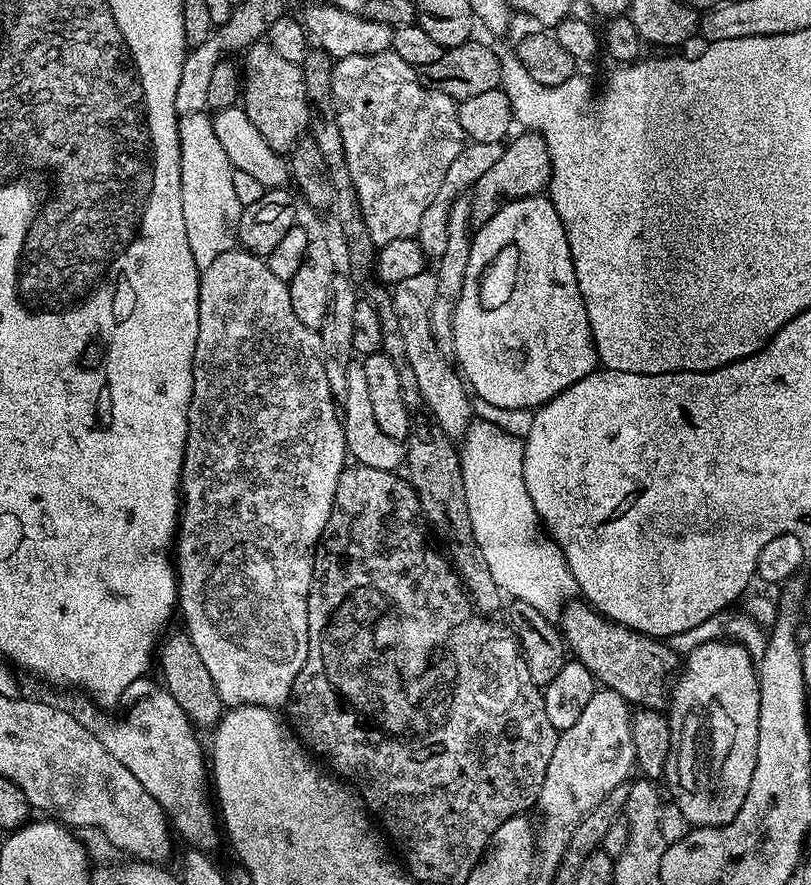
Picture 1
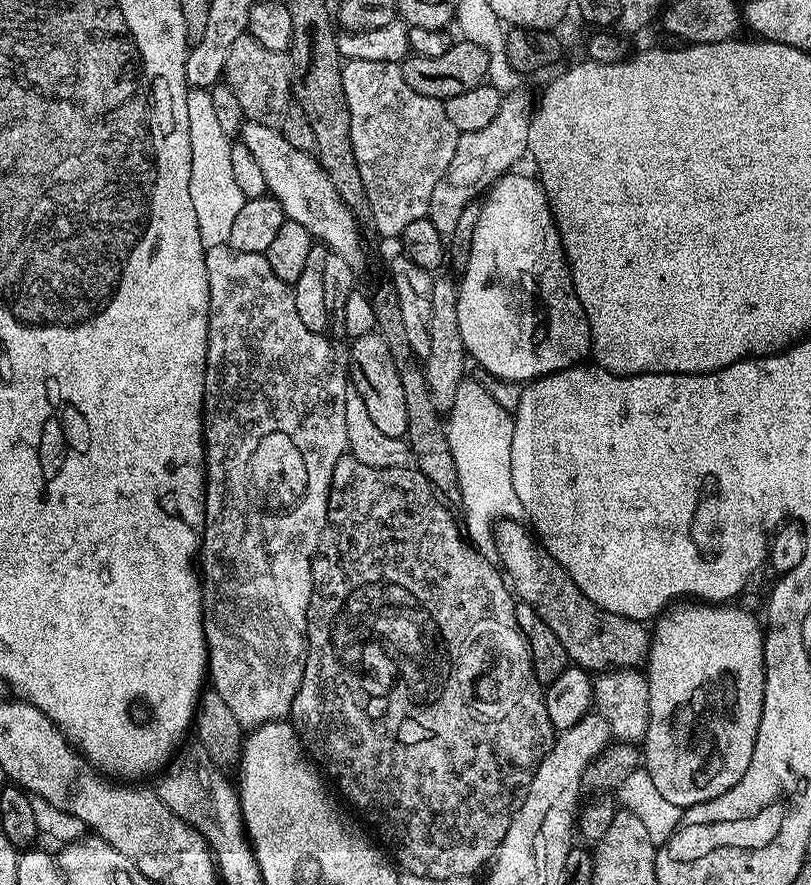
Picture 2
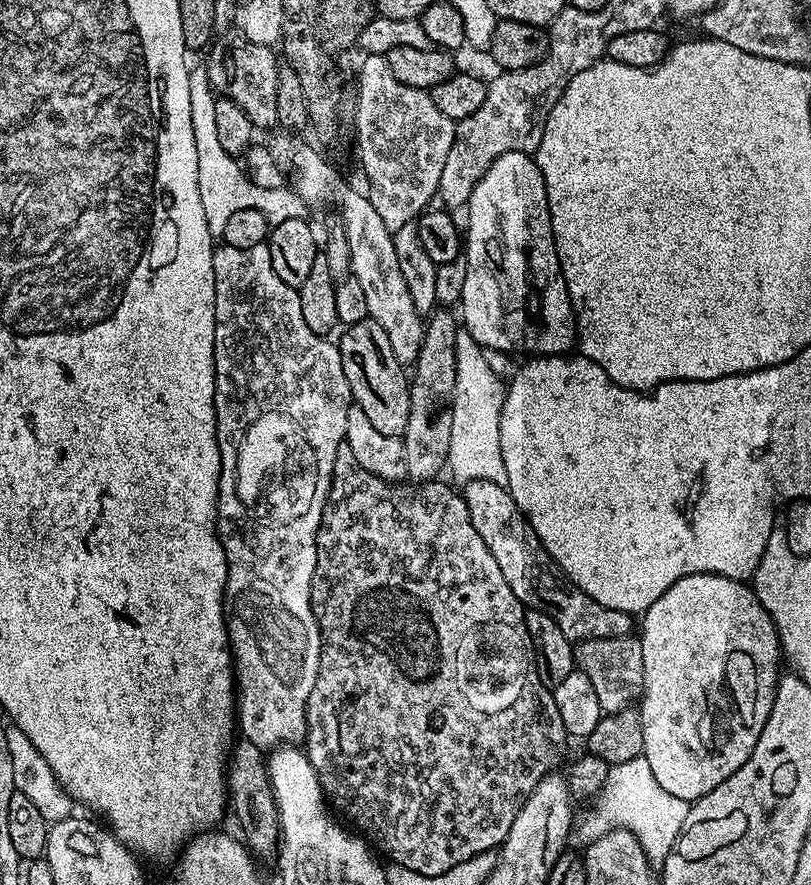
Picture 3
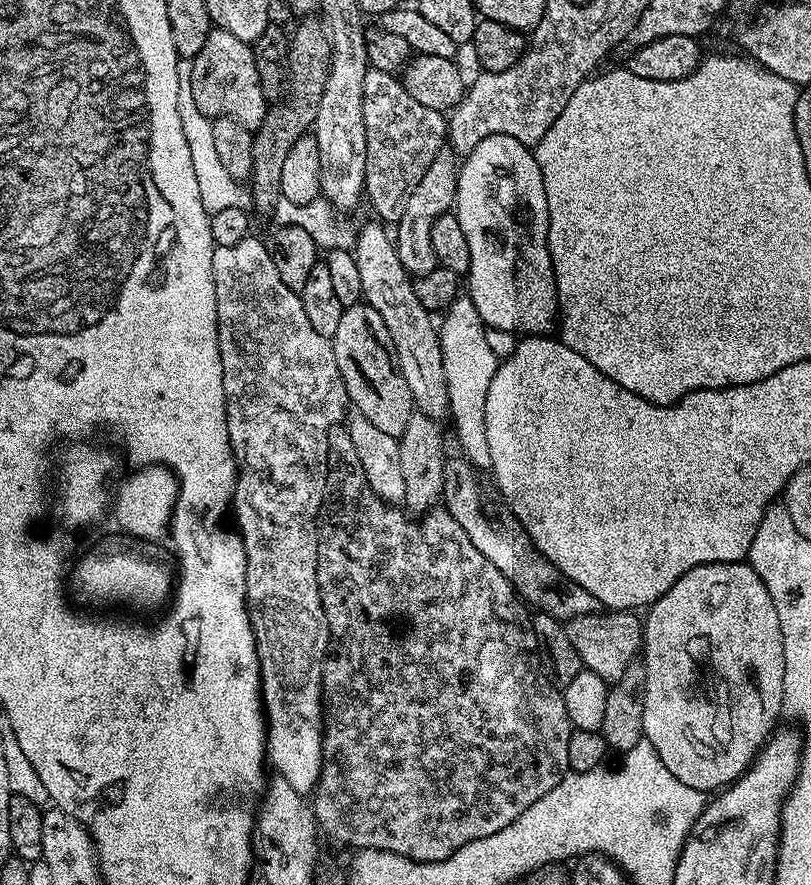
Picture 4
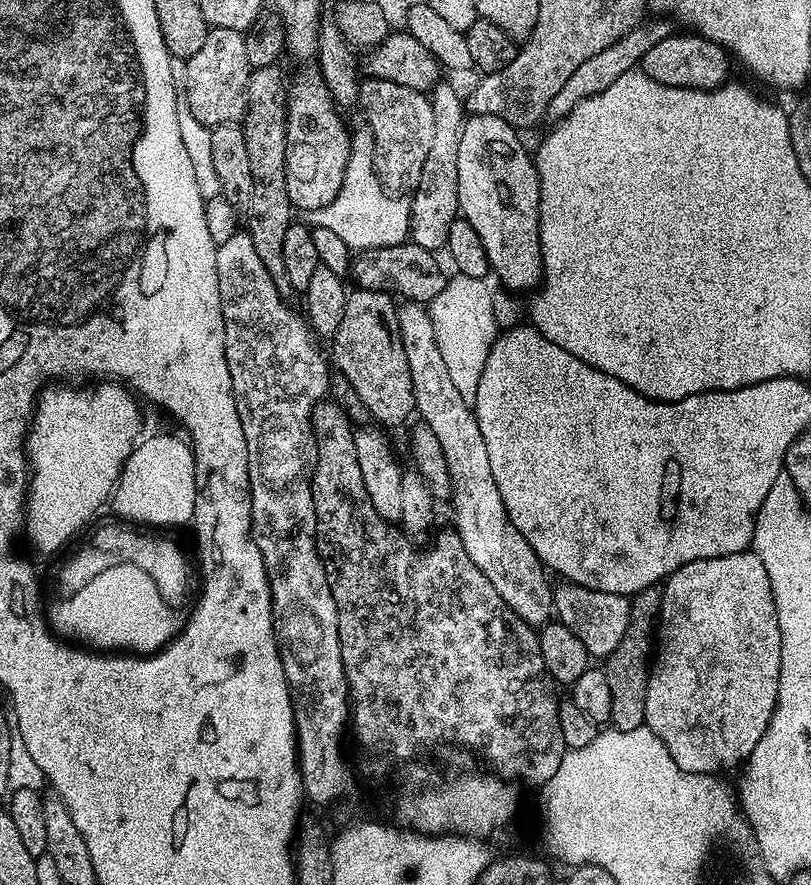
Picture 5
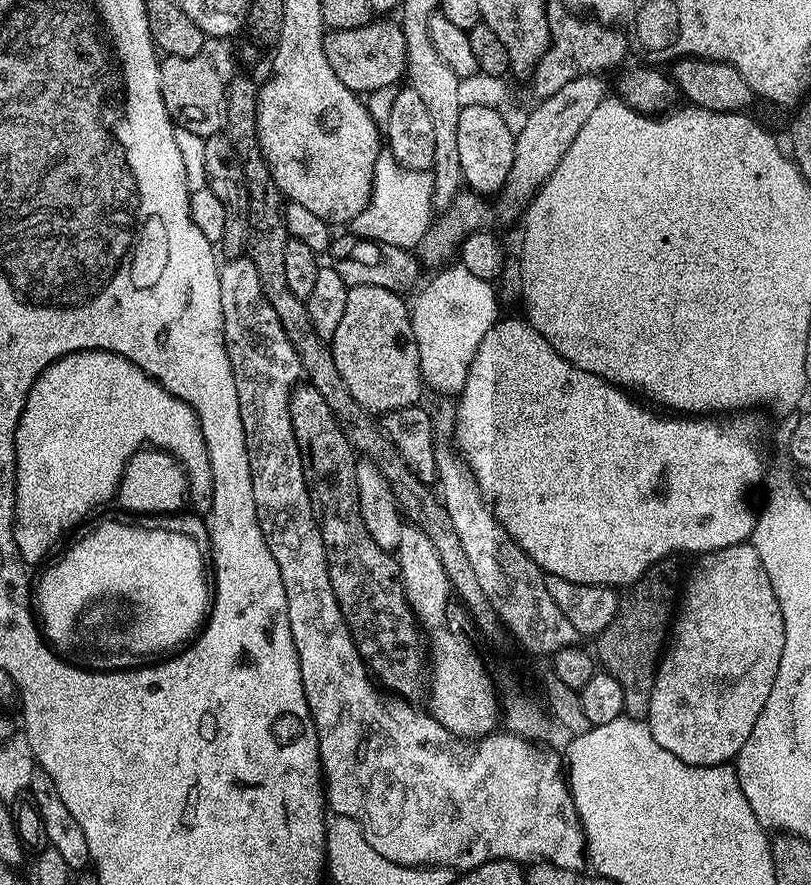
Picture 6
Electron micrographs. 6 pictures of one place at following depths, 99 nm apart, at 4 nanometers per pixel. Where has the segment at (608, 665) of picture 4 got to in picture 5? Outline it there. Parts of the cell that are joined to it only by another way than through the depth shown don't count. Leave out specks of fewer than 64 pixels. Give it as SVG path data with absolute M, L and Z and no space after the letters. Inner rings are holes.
M571 582L561 583L561 588L557 587L554 592L554 616L561 624L565 624L574 635L582 641L582 646L586 646L589 657L606 658L616 649L618 642L622 642L622 638L626 634L626 630L630 626L630 618L632 617L632 602L627 596L619 596L618 594L606 594L602 590L590 590L583 588L581 584Z

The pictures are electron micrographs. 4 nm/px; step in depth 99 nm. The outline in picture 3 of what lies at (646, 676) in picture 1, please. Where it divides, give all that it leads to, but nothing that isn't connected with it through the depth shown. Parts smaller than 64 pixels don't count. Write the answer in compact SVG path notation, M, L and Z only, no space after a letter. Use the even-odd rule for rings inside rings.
M474 479L463 487L462 495L470 510L471 524L486 543L490 554L505 575L510 590L525 606L537 609L554 618L568 640L579 642L594 637L620 637L629 635L634 628L631 613L610 610L595 602L580 587L573 586L549 552L542 546L541 539L534 533L529 520L518 510L517 504L505 485L486 479Z

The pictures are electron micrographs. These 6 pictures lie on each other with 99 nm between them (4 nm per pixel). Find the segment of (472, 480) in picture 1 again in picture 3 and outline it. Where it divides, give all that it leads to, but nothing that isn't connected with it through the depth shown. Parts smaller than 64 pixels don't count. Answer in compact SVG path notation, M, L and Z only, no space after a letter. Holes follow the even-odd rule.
M466 330L457 331L454 342L454 398L452 399L452 421L450 422L450 454L446 465L447 471L452 471L451 479L460 480L461 485L466 485L474 479L486 479L500 485L507 485L506 462L502 462L502 406L504 405L505 381L500 381L500 376L488 365L485 349Z

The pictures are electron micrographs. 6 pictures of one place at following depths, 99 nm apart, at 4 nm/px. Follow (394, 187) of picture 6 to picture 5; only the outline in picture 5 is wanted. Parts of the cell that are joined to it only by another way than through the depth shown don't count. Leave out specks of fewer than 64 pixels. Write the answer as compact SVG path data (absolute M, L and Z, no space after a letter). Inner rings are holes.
M361 126L354 132L352 150L344 181L334 202L307 213L307 223L312 228L325 228L338 234L338 238L342 238L342 242L346 242L346 246L353 250L398 246L405 243L409 239L412 210L407 199L397 198L376 177L374 134L371 129Z

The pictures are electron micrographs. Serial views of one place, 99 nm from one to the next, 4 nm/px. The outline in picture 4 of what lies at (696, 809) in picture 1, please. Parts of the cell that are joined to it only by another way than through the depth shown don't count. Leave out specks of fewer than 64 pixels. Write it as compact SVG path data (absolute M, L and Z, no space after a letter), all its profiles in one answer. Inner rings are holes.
M747 562L696 564L650 605L646 615L642 620L642 663L646 670L644 702L648 706L642 710L643 739L654 746L662 766L679 782L705 794L723 790L747 772L773 735L776 719L782 716L782 626L778 626L778 610L774 610L770 590Z

